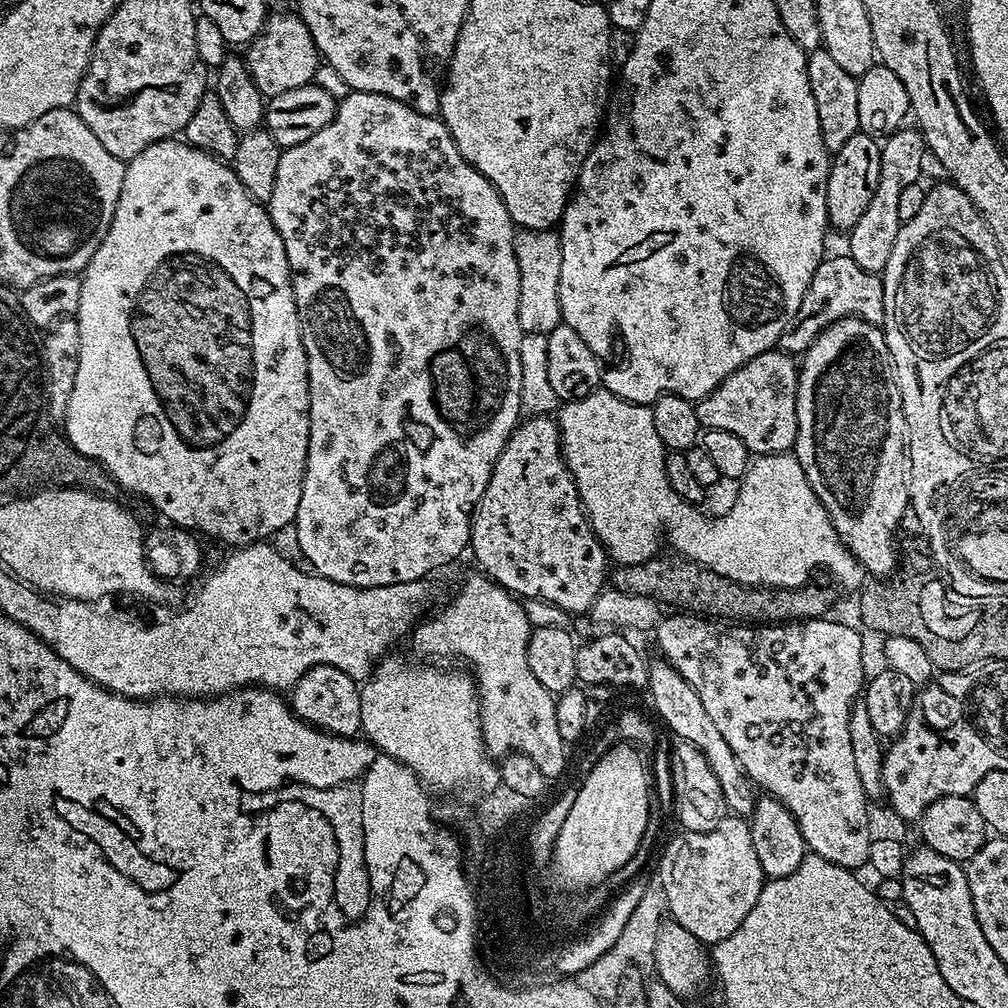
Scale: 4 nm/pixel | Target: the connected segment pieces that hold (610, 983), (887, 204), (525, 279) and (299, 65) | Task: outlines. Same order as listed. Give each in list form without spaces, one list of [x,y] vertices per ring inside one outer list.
[[[658,872],[651,873],[646,892],[630,915],[616,944],[592,965],[579,972],[576,976],[577,983],[602,1002],[612,1002],[616,996],[616,988],[622,977],[622,971],[630,965],[641,968],[653,965],[654,942],[657,941],[657,932],[660,929],[663,914],[667,911],[667,906],[666,888],[662,883],[662,878]]]
[[[901,127],[883,141],[880,149],[878,190],[874,198],[870,198],[870,206],[866,206],[866,214],[862,214],[862,218],[858,218],[858,222],[847,233],[847,255],[867,272],[883,273],[890,258],[890,250],[894,250],[894,238],[898,238],[898,230],[902,223],[898,218],[898,194],[902,194],[906,186],[921,179],[920,171],[924,168],[926,145],[923,135],[915,127],[908,127]]]
[[[555,231],[552,232],[524,232],[519,233],[516,236],[516,257],[518,258],[518,270],[520,271],[520,289],[518,290],[518,322],[520,323],[520,331],[521,333],[528,334],[528,332],[533,332],[534,335],[543,337],[545,334],[553,332],[557,326],[562,323],[560,319],[560,303],[558,302],[558,274],[562,274],[562,250],[560,249],[560,237],[557,235]]]
[[[269,11],[264,29],[247,45],[246,63],[254,86],[258,86],[258,90],[266,98],[271,98],[312,84],[317,79],[316,67],[322,64],[322,57],[316,50],[316,43],[312,41],[306,22],[295,11]]]

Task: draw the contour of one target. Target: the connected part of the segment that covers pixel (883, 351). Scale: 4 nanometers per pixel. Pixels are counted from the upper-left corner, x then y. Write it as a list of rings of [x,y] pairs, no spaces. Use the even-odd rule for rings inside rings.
[[[844,316],[835,320],[829,328],[823,328],[816,339],[807,345],[808,353],[798,364],[798,390],[796,391],[796,409],[798,410],[798,434],[796,435],[796,447],[794,455],[796,461],[802,466],[814,494],[822,502],[822,506],[828,511],[830,522],[838,534],[838,538],[844,543],[849,554],[860,563],[860,567],[872,578],[888,578],[897,571],[898,554],[896,556],[896,531],[904,520],[904,515],[910,512],[910,497],[908,495],[909,473],[906,471],[906,429],[904,426],[904,411],[902,410],[902,398],[900,387],[896,385],[894,369],[890,363],[888,347],[884,341],[883,331],[877,325],[861,320],[859,316]]]

